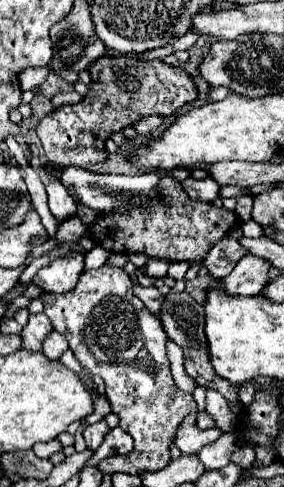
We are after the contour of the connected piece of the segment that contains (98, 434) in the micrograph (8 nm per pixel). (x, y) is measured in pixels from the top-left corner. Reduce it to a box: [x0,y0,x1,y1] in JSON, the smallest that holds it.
[83,420,109,450]

